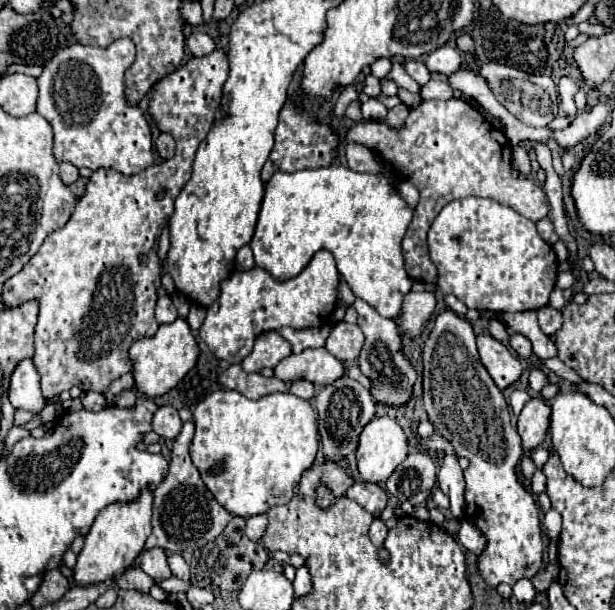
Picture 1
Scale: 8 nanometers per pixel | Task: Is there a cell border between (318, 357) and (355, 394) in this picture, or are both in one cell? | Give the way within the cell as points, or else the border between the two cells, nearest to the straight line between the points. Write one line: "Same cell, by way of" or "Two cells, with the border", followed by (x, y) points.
Two cells, with the border (321, 387), (333, 384), (333, 382), (336, 382), (337, 380), (339, 380), (339, 378), (342, 378)

